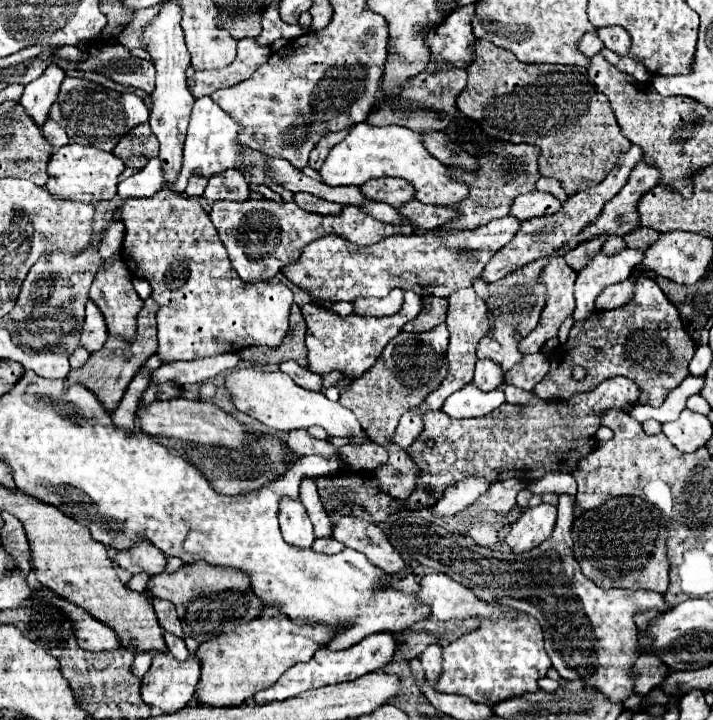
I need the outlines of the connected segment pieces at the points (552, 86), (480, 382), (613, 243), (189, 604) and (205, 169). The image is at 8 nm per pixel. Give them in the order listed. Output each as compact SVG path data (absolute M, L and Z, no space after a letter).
M478 40L476 60L466 72L468 86L458 96L458 110L474 120L488 136L494 136L502 142L524 142L538 146L540 174L558 180L568 194L600 184L600 180L604 180L606 174L616 166L618 158L630 148L630 142L622 136L606 96L588 80L586 68L562 64L520 64L512 52L496 48L492 42Z
M492 360L476 362L476 372L472 380L474 386L478 386L482 392L490 392L490 390L500 388L502 382L504 382L504 370L498 364L494 364Z
M608 236L602 246L603 252L608 255L616 254L616 252L620 252L620 250L624 250L624 248L626 248L626 242L624 242L624 238L620 238L620 236Z
M186 564L176 572L176 576L166 572L154 576L148 580L146 592L150 598L172 602L182 622L184 634L196 638L198 642L206 642L216 634L224 634L240 624L246 624L262 610L260 600L256 600L256 594L252 588L248 588L246 576L240 576L240 572L232 568L212 568L210 564Z
M210 96L196 100L184 143L184 168L178 176L178 182L172 184L172 188L178 192L184 192L192 176L212 178L216 174L226 172L228 168L236 168L242 156L238 134L240 134L240 126Z

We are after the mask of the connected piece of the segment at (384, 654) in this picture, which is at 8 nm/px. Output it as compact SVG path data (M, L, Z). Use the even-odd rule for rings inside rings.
M384 634L368 636L360 644L354 644L352 648L340 650L340 652L332 652L332 650L322 646L316 650L316 654L312 656L310 662L296 664L296 666L288 668L288 672L284 672L276 684L272 684L268 690L260 690L254 696L254 702L264 704L264 702L272 702L272 700L288 700L290 696L296 696L296 694L306 692L306 690L314 690L314 688L328 686L328 684L340 684L340 682L356 680L356 678L370 674L370 672L378 672L386 664L390 664L394 650L396 650L396 642L392 640L392 636L384 636Z

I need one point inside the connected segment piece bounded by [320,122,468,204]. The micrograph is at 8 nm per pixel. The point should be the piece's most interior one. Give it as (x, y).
(368, 151)

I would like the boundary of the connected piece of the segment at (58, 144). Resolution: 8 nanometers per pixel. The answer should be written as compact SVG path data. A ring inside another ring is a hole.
M48 120L48 124L44 124L42 134L54 148L62 148L62 146L68 144L68 136L66 136L64 128L60 128L54 120Z

